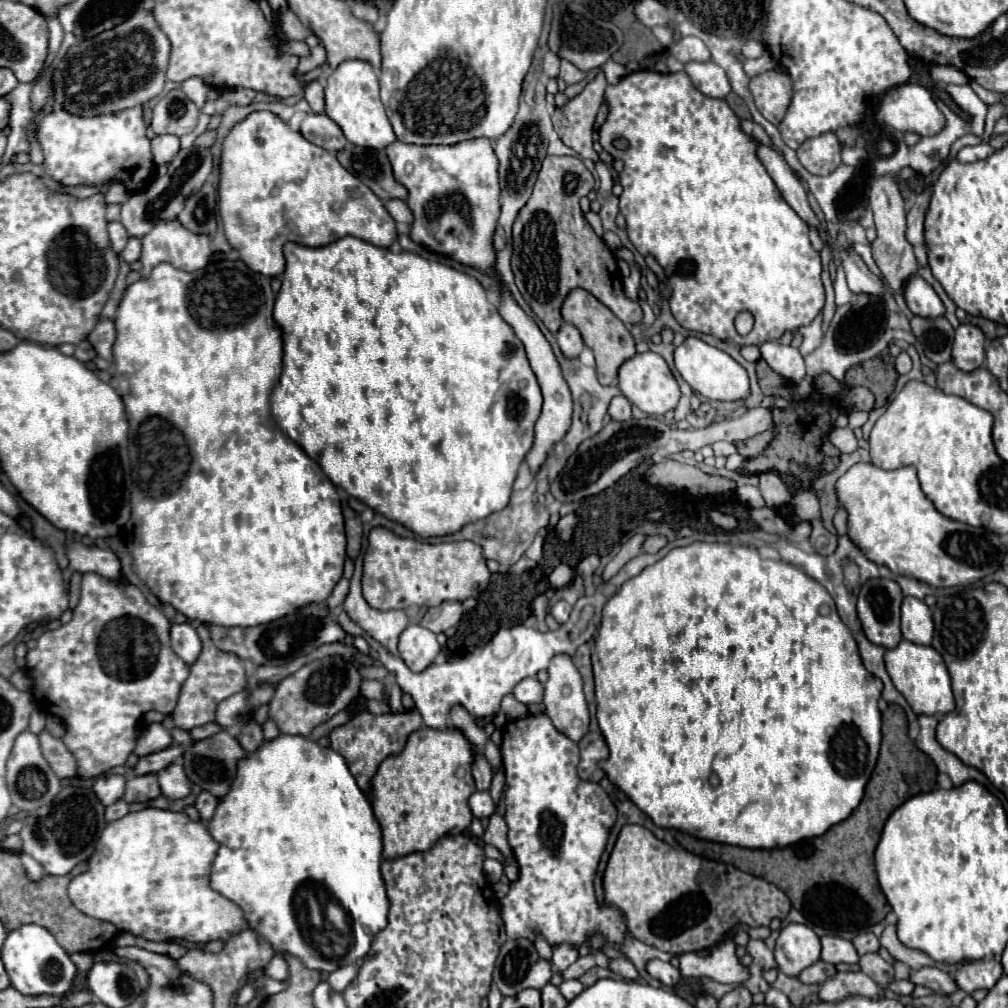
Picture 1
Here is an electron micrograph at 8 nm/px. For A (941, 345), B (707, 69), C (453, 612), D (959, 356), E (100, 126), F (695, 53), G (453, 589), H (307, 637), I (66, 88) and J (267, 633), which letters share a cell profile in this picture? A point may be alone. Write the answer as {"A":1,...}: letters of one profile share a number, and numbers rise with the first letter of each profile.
{"A":1,"B":2,"C":3,"D":4,"E":5,"F":6,"G":7,"H":8,"I":9,"J":8}

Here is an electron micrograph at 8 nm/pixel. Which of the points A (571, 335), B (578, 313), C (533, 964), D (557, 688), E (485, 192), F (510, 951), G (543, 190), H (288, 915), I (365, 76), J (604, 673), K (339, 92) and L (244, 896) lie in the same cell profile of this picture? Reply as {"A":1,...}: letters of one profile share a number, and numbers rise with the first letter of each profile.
{"A":1,"B":2,"C":3,"D":4,"E":5,"F":3,"G":6,"H":7,"I":8,"J":9,"K":8,"L":7}

